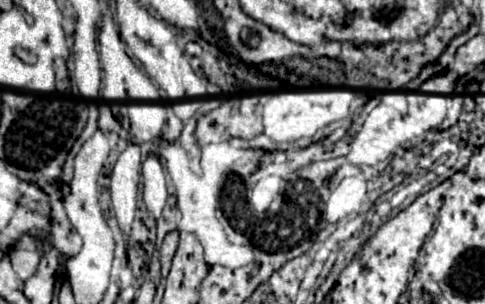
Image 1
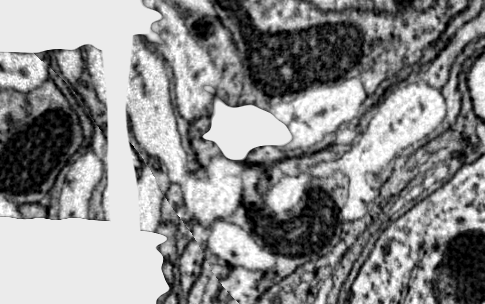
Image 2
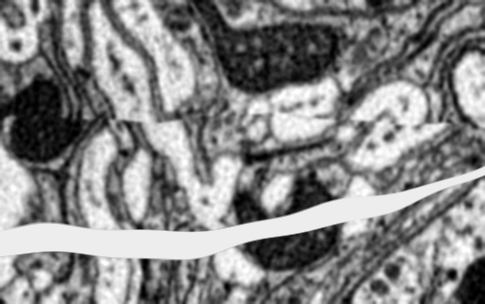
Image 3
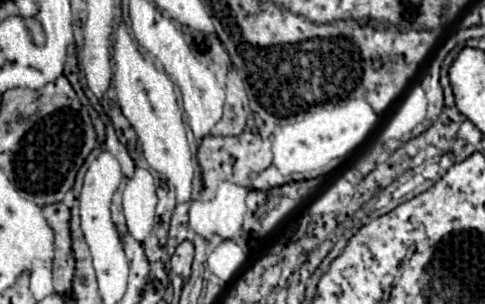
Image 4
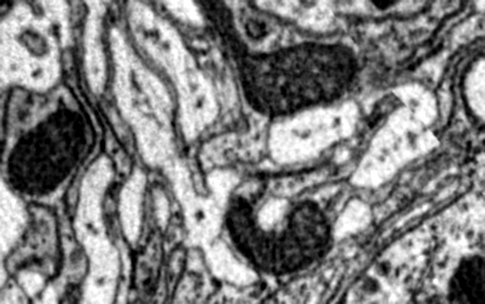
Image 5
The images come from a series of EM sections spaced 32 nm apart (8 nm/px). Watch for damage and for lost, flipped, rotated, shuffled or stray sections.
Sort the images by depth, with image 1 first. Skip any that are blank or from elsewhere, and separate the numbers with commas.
1, 5, 3, 2, 4

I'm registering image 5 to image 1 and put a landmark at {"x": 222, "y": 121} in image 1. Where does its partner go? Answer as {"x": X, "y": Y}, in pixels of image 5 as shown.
{"x": 227, "y": 145}

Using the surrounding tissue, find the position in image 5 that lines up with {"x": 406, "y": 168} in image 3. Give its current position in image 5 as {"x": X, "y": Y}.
{"x": 400, "y": 183}

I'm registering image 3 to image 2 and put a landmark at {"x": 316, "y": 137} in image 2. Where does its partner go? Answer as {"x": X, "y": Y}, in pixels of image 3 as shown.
{"x": 316, "y": 131}

